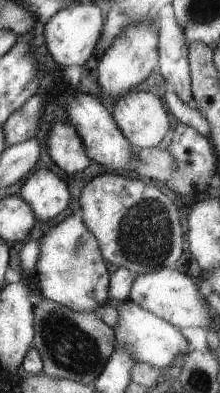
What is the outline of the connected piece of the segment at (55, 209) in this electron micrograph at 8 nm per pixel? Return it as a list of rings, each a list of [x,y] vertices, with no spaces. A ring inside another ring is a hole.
[[[47,169],[31,173],[19,189],[18,197],[29,205],[35,220],[39,222],[53,219],[69,203],[67,185]]]

